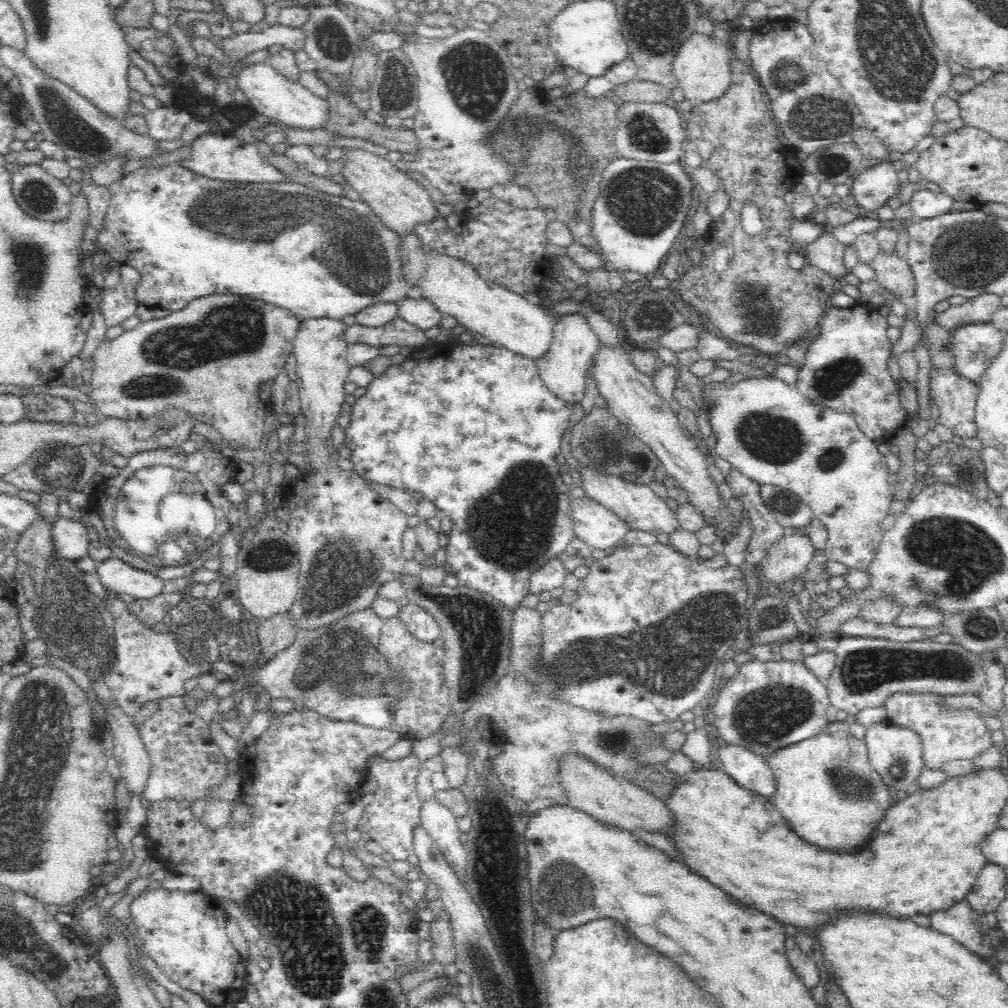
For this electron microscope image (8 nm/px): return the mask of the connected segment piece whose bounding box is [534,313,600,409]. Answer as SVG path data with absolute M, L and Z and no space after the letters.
M578 313L566 314L557 318L553 328L552 344L548 346L548 350L542 357L534 359L540 380L546 390L572 409L574 406L580 406L584 400L586 370L598 346L600 341L585 316Z

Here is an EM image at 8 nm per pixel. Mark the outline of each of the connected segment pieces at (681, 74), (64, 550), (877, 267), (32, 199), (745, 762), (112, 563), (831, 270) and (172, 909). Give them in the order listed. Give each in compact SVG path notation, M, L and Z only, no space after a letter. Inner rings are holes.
M694 33L681 46L672 62L673 76L678 80L678 87L682 89L684 98L692 100L694 104L715 101L728 92L731 85L732 50L727 38L722 34L706 36Z
M60 518L52 528L55 550L63 558L69 560L80 560L89 556L90 538L88 528L78 520Z
M881 250L869 266L875 271L875 280L892 295L900 298L916 297L916 282L909 263L896 253L888 254Z
M39 164L16 166L16 170L9 175L14 200L28 216L39 221L54 223L69 219L73 195L61 180L48 174Z
M720 744L716 764L736 785L769 801L776 794L776 780L766 760L736 746Z
M118 556L97 562L96 572L104 588L129 594L132 598L147 599L163 591L165 580L152 571L138 569Z
M825 231L816 241L805 246L803 254L808 264L834 279L849 274L844 265L844 252L845 246Z
M146 889L132 901L131 920L147 954L176 986L202 996L214 1006L240 1002L248 986L248 968L226 935L229 917L216 898L201 890Z

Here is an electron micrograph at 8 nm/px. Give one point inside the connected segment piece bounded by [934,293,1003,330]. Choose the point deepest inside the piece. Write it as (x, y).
(979, 311)

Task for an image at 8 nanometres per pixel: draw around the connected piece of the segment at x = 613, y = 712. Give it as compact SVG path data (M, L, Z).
M657 540L647 545L627 544L624 548L617 548L616 552L600 560L590 560L588 566L590 570L584 578L580 579L580 585L576 590L579 597L570 603L552 602L550 610L541 614L538 658L521 672L521 678L532 687L532 692L547 696L553 701L563 702L564 705L572 708L600 714L604 718L630 717L647 722L650 726L672 724L681 714L690 712L694 706L700 703L709 704L708 700L712 700L720 678L719 669L724 662L722 658L724 658L725 649L734 643L736 635L746 625L748 586L743 571L737 566L730 565L722 553L716 554L710 560L703 560L698 556L685 556L672 544L662 544Z

